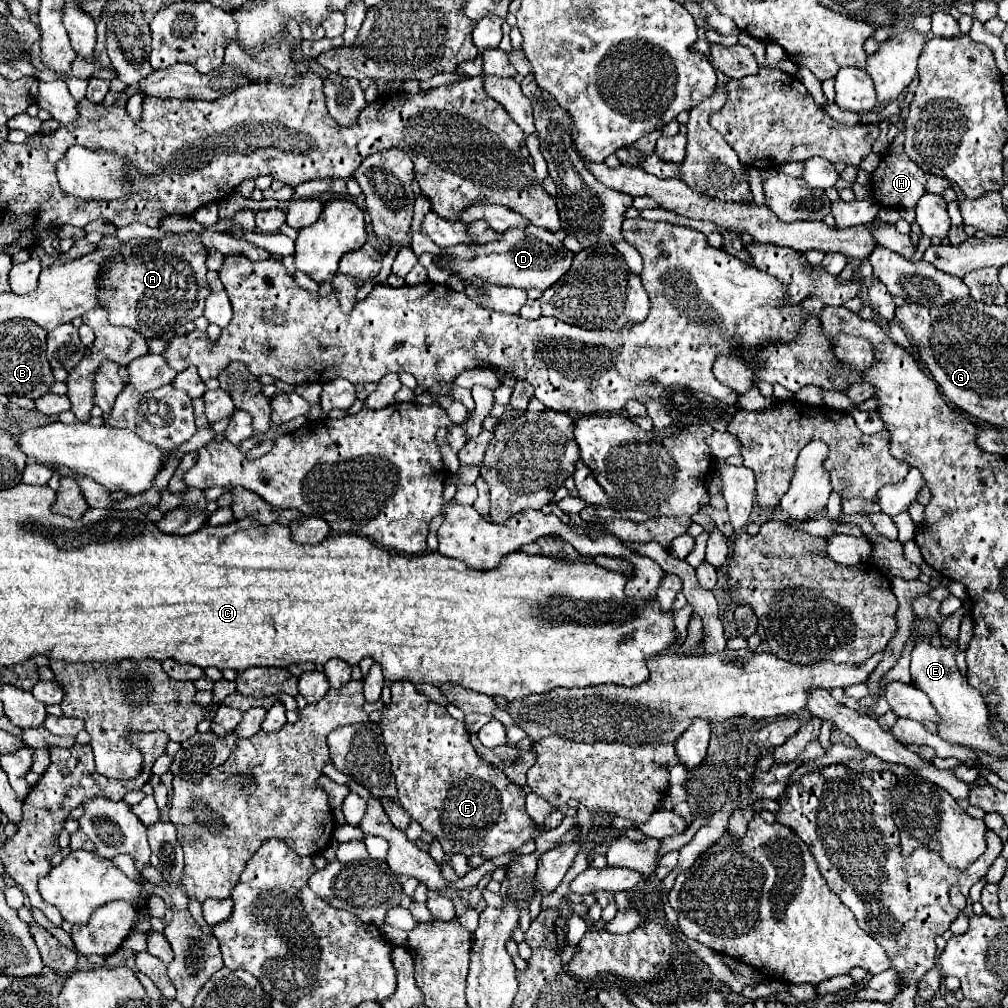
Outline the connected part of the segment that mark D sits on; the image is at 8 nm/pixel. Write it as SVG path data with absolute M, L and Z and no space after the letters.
M422 195L416 197L414 203L414 219L412 219L412 251L418 255L420 265L428 271L428 279L432 283L446 285L452 275L458 275L462 281L470 281L472 277L480 277L488 283L506 285L506 287L522 287L522 289L540 289L546 291L552 287L572 265L574 253L568 251L562 241L556 239L556 235L548 229L528 225L528 227L512 227L512 231L500 233L498 241L482 243L466 247L464 243L452 245L452 247L438 247L428 237L420 235L418 227L424 219L424 215L430 211L428 199Z

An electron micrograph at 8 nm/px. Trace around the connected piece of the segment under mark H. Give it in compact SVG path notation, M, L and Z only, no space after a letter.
M900 131L894 141L890 143L888 153L882 157L878 169L872 173L872 189L874 189L874 199L884 205L884 207L916 207L918 199L924 193L934 193L934 195L942 195L942 191L950 187L950 181L946 181L944 177L936 177L932 173L922 171L906 153L904 153L904 131Z

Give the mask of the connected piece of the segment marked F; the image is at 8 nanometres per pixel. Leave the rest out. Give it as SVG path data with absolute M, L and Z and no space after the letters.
M396 681L390 685L392 701L382 713L382 737L386 751L392 759L392 773L396 777L400 805L410 813L414 821L422 825L424 831L432 833L440 843L444 853L462 853L466 857L480 855L484 859L498 857L502 853L520 849L526 841L536 839L544 829L538 829L524 809L526 793L508 781L502 769L480 759L470 745L470 733L464 721L450 717L446 707L430 701L418 691L414 683Z

